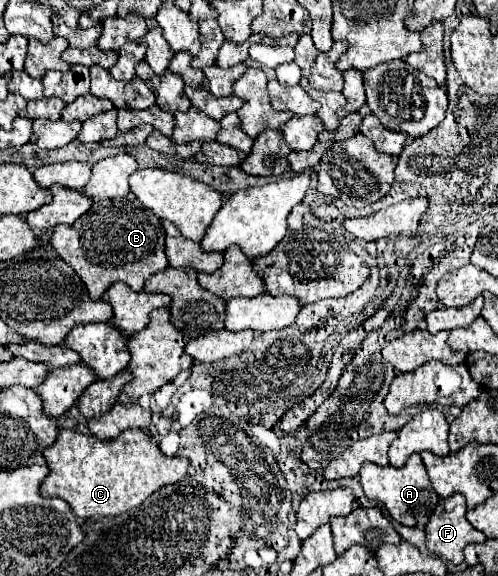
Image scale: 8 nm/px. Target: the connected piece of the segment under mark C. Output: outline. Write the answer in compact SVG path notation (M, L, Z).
M141 428L125 430L113 440L99 440L75 430L61 430L55 444L45 448L45 460L51 472L41 484L41 494L45 498L61 498L69 502L75 516L81 520L127 512L161 486L179 482L189 468L187 458L165 456Z

